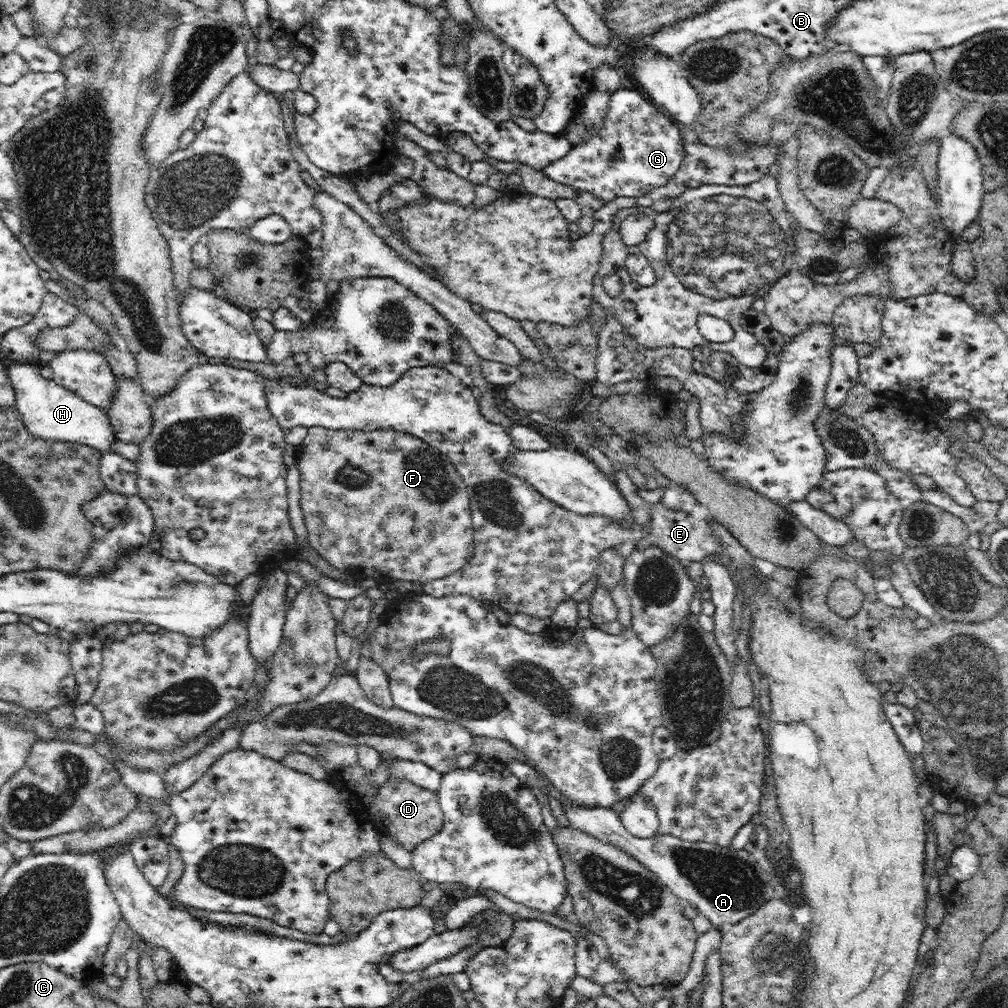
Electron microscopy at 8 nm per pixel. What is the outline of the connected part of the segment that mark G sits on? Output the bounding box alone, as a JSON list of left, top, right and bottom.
[542,88,686,204]

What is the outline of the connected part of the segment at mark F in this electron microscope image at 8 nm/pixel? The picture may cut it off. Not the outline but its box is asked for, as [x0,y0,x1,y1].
[297,427,474,586]

